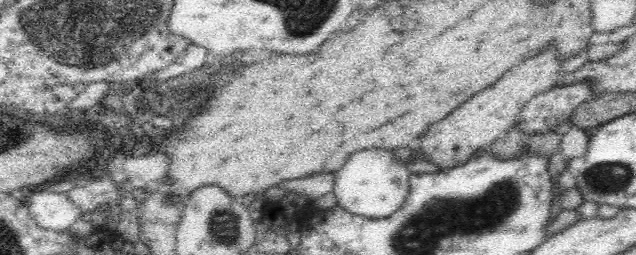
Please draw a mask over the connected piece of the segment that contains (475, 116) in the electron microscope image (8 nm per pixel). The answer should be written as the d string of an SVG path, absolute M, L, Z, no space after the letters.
M548 44L540 55L512 67L502 75L500 81L476 93L446 119L434 123L422 135L420 143L416 143L419 155L442 169L456 167L480 150L489 148L494 140L503 137L510 128L516 126L516 115L532 98L555 86L562 64L563 61L556 58L556 46Z

